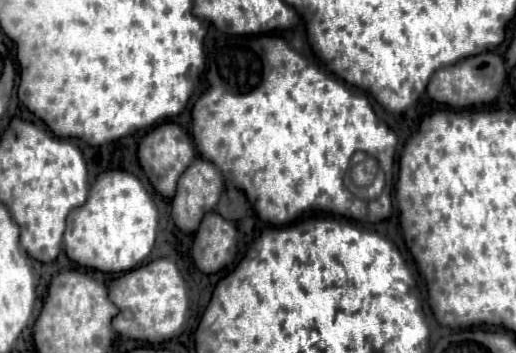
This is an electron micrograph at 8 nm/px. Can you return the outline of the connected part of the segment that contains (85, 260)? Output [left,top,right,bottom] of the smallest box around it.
[65,169,157,273]

